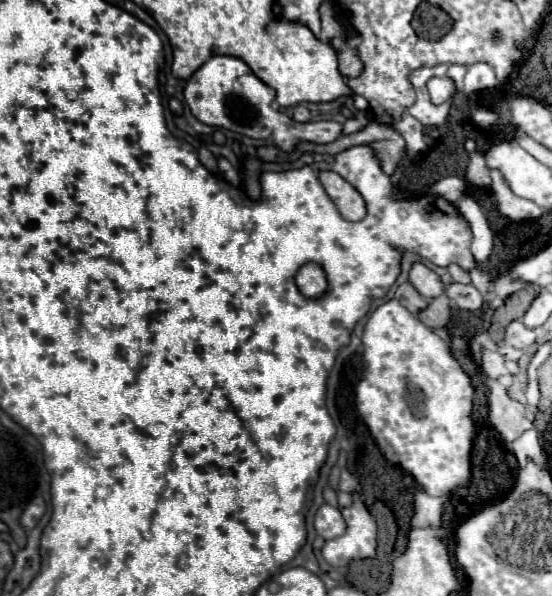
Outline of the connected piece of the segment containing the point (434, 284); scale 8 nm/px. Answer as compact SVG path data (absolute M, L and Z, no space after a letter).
M413 264L411 272L409 272L409 282L427 300L433 300L435 296L441 296L445 292L441 278L423 264Z

